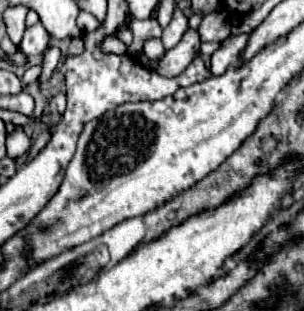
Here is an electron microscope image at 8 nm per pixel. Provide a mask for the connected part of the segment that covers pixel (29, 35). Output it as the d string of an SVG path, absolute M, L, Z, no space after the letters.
M38 22L30 28L26 28L24 32L24 38L22 42L18 44L18 48L26 54L26 56L38 56L42 54L46 48L48 48L48 42L50 42L50 36L48 32L44 30L44 26Z

